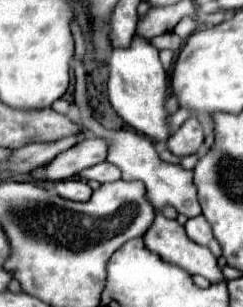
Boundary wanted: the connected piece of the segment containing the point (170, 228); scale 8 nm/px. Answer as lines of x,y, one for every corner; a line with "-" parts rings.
156,213
142,239
152,253
170,263
176,263
178,267
184,267
192,275
202,275
210,283
226,281
222,269
218,267
218,259
208,251
208,247
190,241
178,221
166,219
162,213

